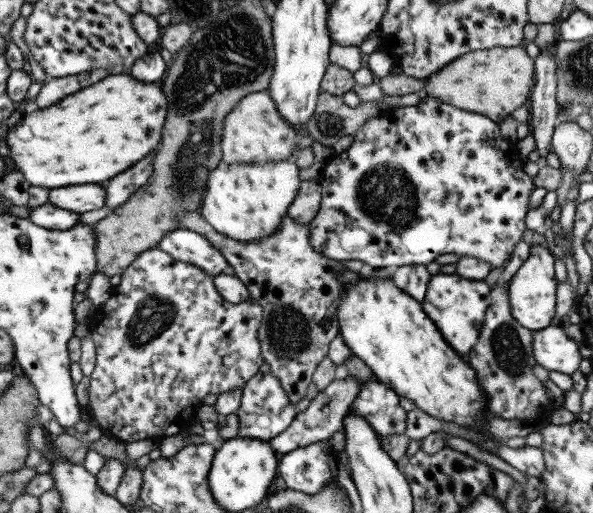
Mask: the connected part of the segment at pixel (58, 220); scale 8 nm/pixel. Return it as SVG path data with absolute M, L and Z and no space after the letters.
M49 202L40 206L29 208L29 219L42 228L48 230L65 231L72 228L76 223L80 222L80 212L70 212L62 208L56 208Z

